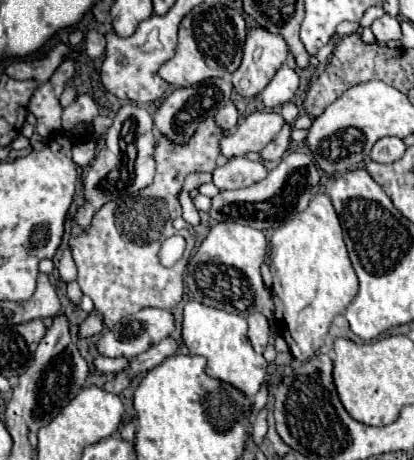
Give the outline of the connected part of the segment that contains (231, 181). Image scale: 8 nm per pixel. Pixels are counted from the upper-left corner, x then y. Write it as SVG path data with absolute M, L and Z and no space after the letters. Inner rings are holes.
M232 157L224 167L214 169L214 185L218 189L242 189L262 181L268 169L262 161L250 161L246 157Z

